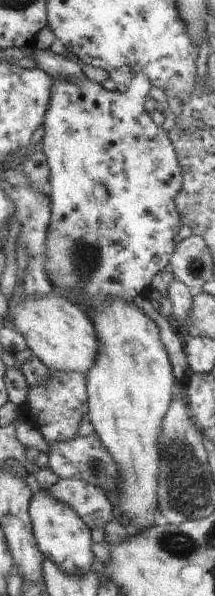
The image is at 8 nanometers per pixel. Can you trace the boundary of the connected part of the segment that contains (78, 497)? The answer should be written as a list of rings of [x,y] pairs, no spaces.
[[[66,479],[48,489],[57,501],[65,501],[69,507],[73,507],[73,511],[77,511],[92,529],[105,529],[107,523],[115,519],[113,503],[101,487],[89,485],[80,479]]]

